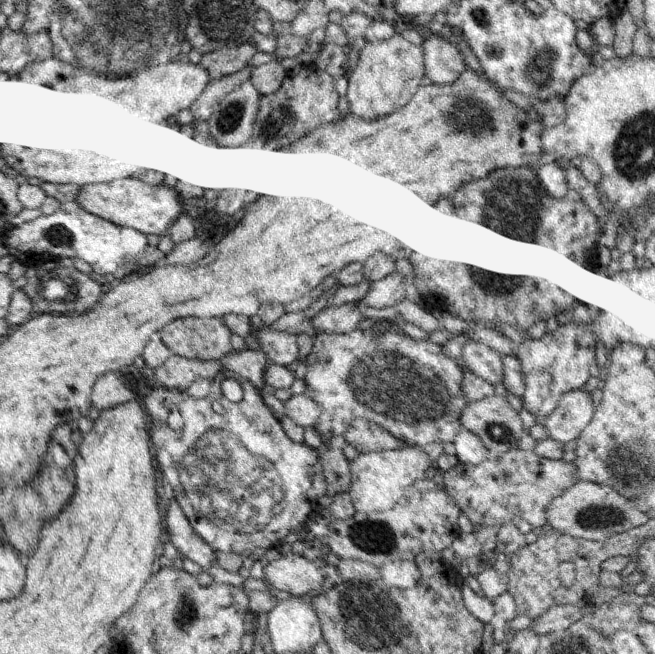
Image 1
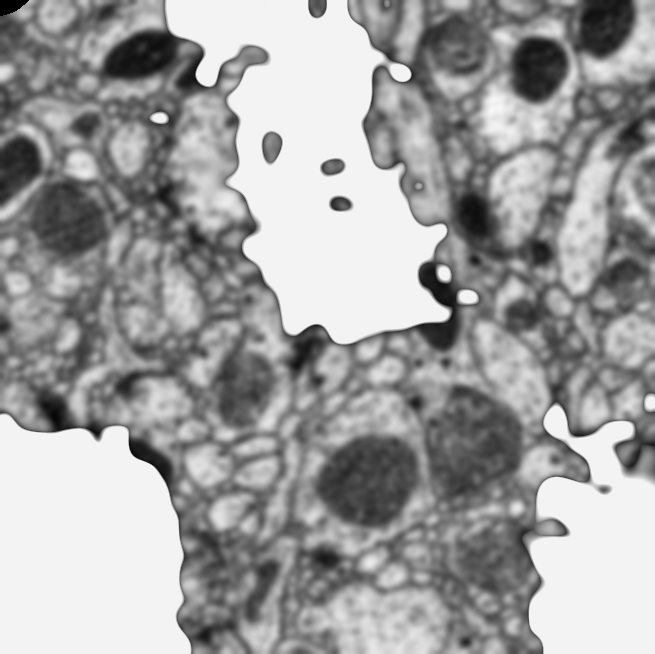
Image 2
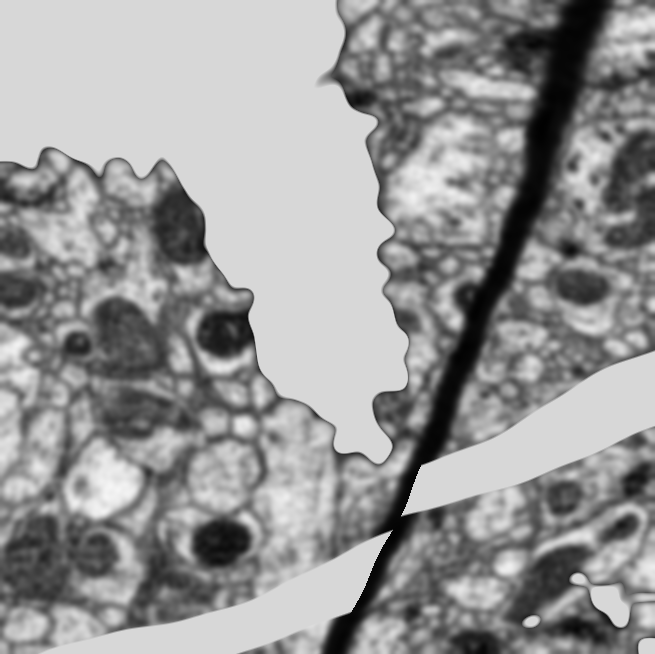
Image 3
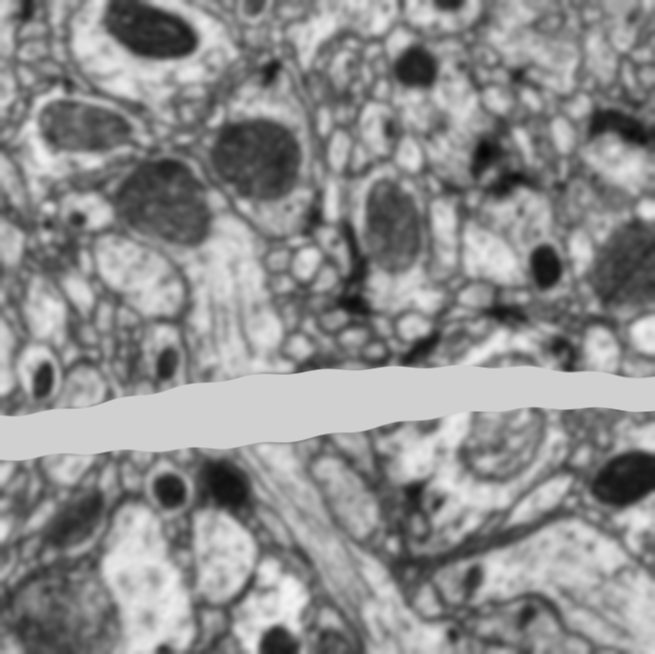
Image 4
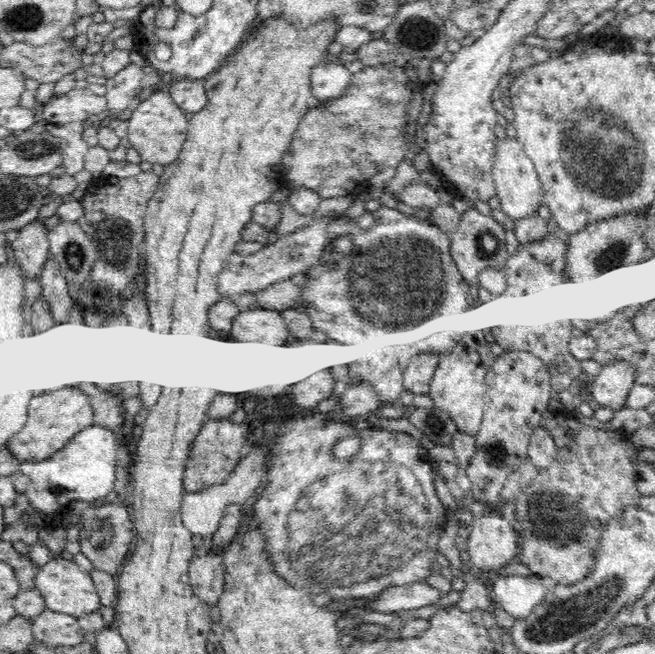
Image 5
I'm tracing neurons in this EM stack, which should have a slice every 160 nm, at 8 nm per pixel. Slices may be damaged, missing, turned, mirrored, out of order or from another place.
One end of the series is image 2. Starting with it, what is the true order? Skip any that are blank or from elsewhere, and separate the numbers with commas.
2, 4, 1, 5, 3

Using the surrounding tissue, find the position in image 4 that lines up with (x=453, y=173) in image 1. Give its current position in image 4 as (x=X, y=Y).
(x=234, y=213)

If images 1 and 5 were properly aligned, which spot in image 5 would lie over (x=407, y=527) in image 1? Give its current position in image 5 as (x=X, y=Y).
(x=502, y=410)

